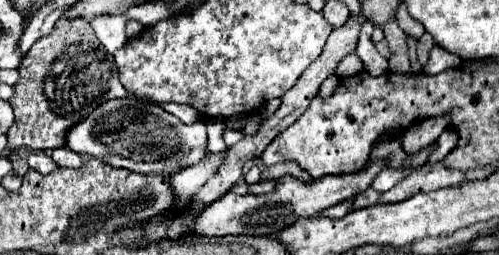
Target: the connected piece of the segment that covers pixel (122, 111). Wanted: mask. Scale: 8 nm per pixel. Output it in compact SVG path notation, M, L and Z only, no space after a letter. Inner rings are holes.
M134 96L108 100L98 106L94 114L70 130L66 146L78 154L90 154L114 168L126 168L148 176L182 172L184 168L198 164L208 154L206 126L202 122L186 126L164 108L142 102Z

